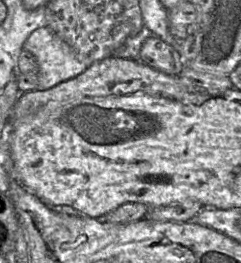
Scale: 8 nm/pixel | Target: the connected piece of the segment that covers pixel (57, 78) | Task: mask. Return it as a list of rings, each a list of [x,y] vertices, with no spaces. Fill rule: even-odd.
[[[47,26],[34,30],[24,43],[24,49],[34,55],[39,66],[36,90],[50,89],[61,82],[77,77],[88,68],[78,59],[74,50]]]

